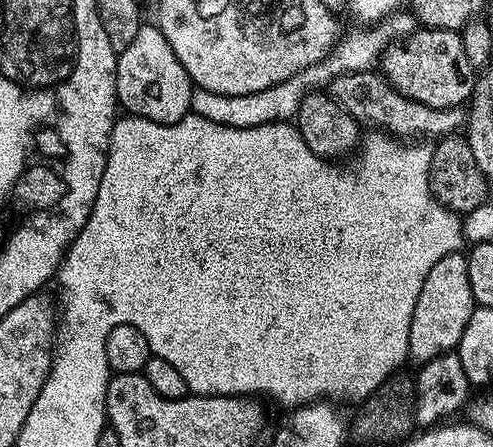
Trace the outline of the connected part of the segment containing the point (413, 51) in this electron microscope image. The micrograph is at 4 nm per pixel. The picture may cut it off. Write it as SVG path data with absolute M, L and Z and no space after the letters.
M424 27L415 29L414 33L398 36L382 49L379 69L385 80L407 99L432 109L464 106L473 95L475 70L471 63L467 63L460 32Z

